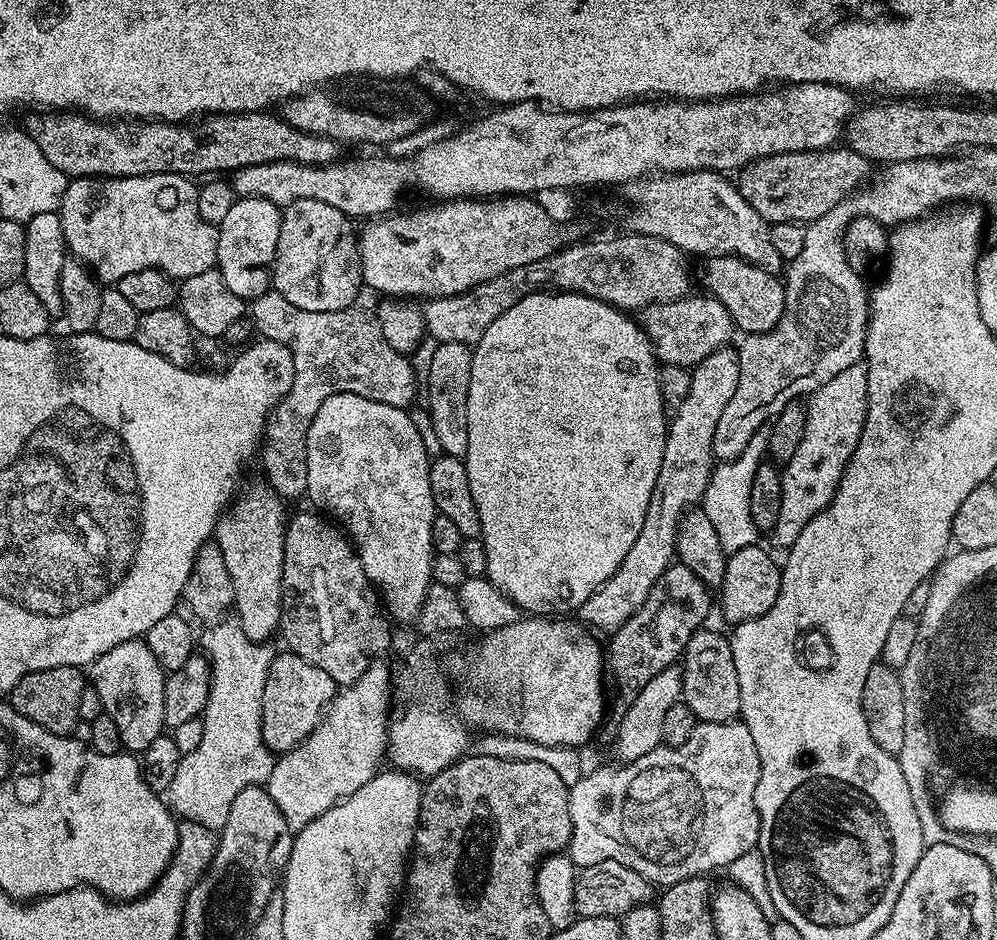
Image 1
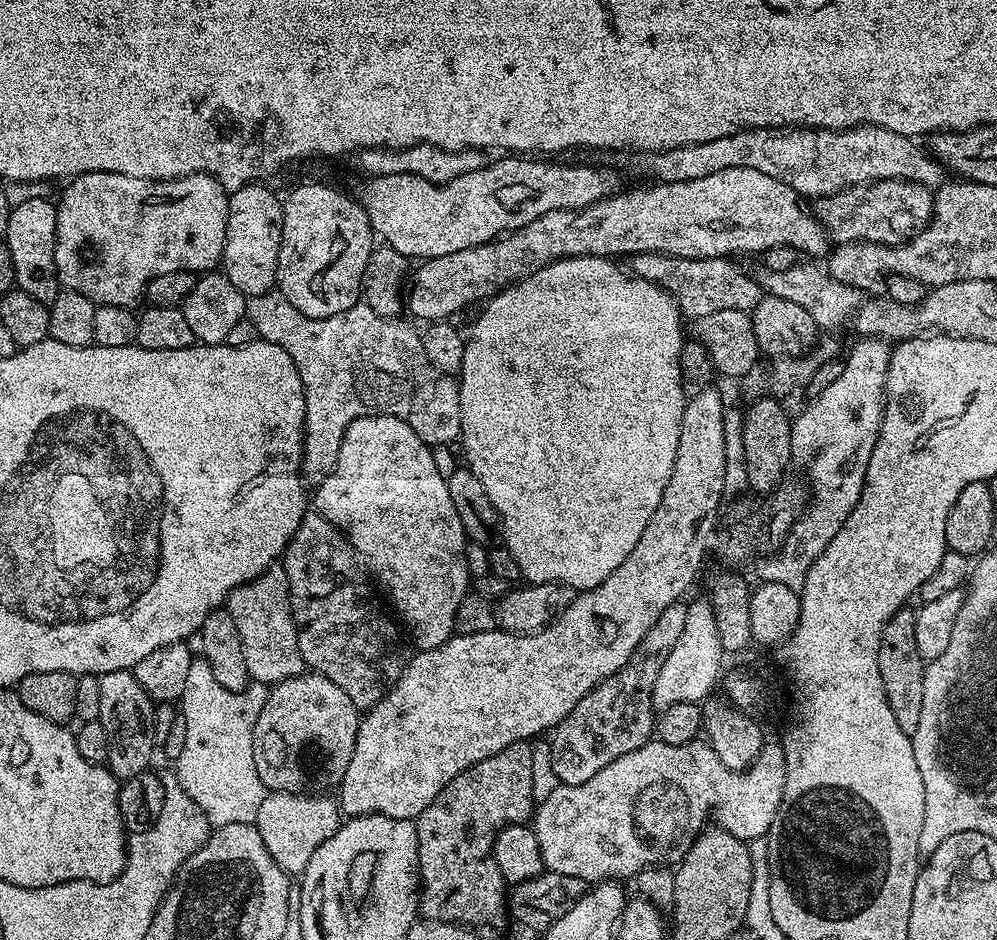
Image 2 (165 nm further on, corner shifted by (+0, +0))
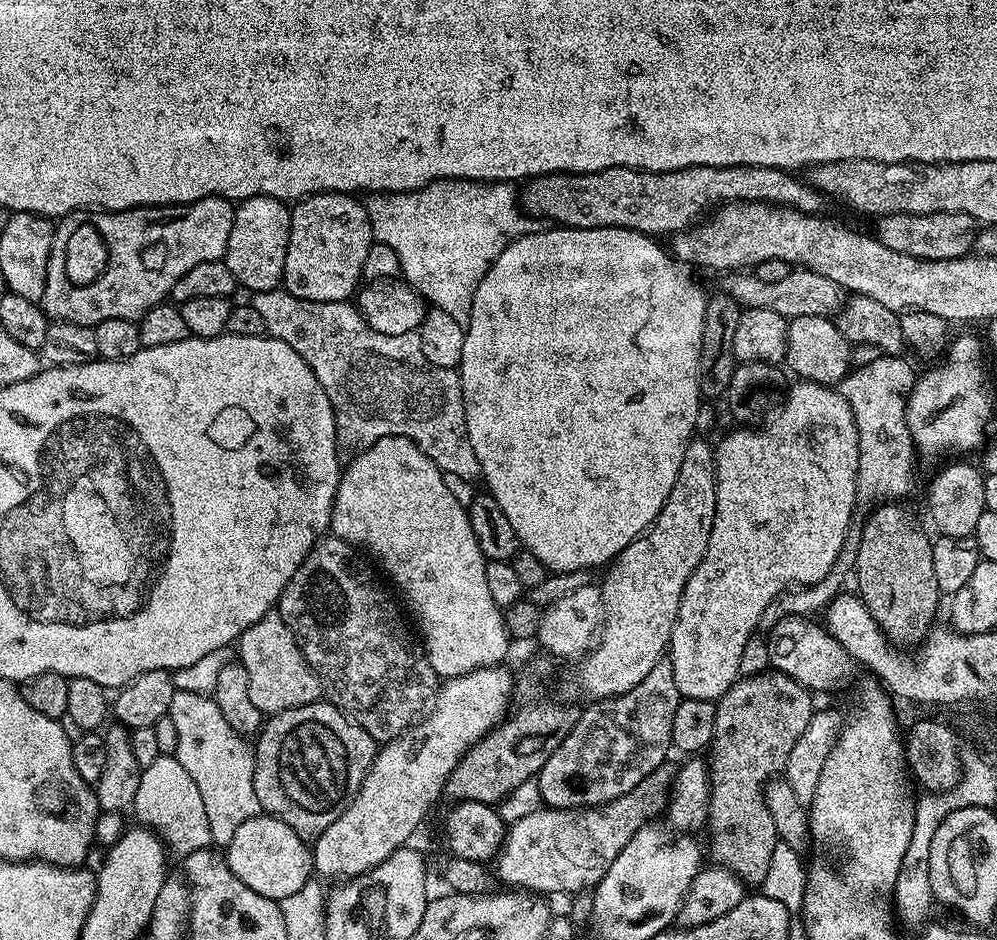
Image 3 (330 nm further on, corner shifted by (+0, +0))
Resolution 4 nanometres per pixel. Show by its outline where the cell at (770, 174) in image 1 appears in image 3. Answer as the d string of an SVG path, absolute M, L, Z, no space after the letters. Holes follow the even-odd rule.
M935 212L934 214L890 214L875 221L874 235L877 240L923 260L949 260L962 258L975 249L978 221L965 212Z

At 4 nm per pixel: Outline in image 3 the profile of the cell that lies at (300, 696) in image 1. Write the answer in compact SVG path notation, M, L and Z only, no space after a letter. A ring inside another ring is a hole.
M317 702L269 715L255 737L254 751L254 794L258 794L261 809L286 822L299 836L315 838L354 802L376 757L378 741L331 702Z

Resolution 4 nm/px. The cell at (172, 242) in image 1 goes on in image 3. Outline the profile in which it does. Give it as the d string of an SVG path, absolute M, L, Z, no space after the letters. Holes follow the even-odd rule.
M215 194L189 204L131 208L125 212L72 212L56 224L46 290L38 303L52 322L65 320L78 326L95 328L98 322L106 322L106 318L139 321L151 308L171 297L174 282L178 282L186 270L194 270L198 262L223 260L235 213L233 201Z

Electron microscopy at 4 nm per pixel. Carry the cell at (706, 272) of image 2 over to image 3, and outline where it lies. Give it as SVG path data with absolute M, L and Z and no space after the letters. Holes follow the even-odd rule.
M799 266L793 267L786 278L778 282L762 282L762 278L748 270L729 271L723 280L723 295L734 298L741 309L774 310L774 314L782 314L787 321L803 316L831 317L841 307L846 296L844 289L830 282L830 278L822 278L822 274L814 274Z

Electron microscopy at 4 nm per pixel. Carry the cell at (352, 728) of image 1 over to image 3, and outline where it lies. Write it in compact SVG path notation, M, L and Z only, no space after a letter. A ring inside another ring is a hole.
M267 814L246 818L246 822L238 826L234 838L230 838L226 846L226 859L230 870L234 870L234 874L238 874L238 878L242 878L254 894L262 894L277 902L302 890L302 886L306 886L306 882L314 876L309 841L277 816Z

